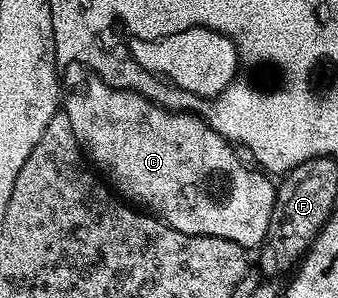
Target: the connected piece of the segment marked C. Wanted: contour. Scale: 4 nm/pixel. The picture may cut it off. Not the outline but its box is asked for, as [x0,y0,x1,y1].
[59,63,277,249]

